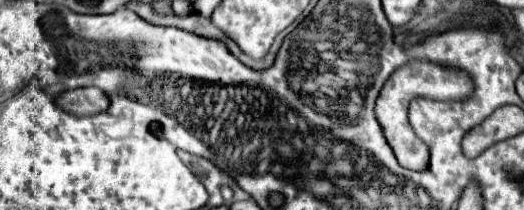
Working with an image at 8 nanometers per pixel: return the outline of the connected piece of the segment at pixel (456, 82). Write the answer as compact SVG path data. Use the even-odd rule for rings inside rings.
M413 60L405 66L401 66L397 72L393 72L393 76L381 88L375 112L377 112L379 124L385 132L385 138L389 140L389 146L393 148L393 152L403 168L417 170L417 172L425 172L429 168L429 146L415 136L408 121L407 104L409 104L409 100L415 96L427 96L427 98L435 98L435 100L463 100L465 96L469 96L471 90L473 90L473 82L469 80L469 76L465 76L465 72L455 70L455 68L445 68L445 66L433 64L433 62Z

